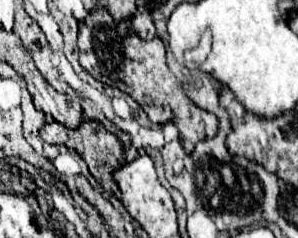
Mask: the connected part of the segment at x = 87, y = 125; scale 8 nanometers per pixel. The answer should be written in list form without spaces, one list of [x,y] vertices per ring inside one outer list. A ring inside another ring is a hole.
[[[82,122],[76,130],[58,126],[54,138],[56,140],[52,144],[66,144],[68,148],[76,150],[86,160],[96,180],[102,180],[104,174],[120,168],[126,162],[120,140],[100,122]]]

